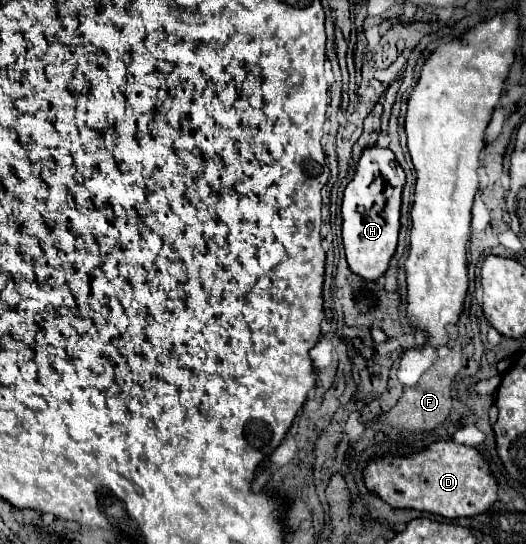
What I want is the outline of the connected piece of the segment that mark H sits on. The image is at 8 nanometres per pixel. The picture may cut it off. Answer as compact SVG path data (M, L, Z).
M373 145L363 151L357 173L349 181L343 197L343 243L347 253L347 263L353 273L363 279L379 279L395 253L399 235L399 209L401 191L405 185L405 173L397 163L391 149Z

